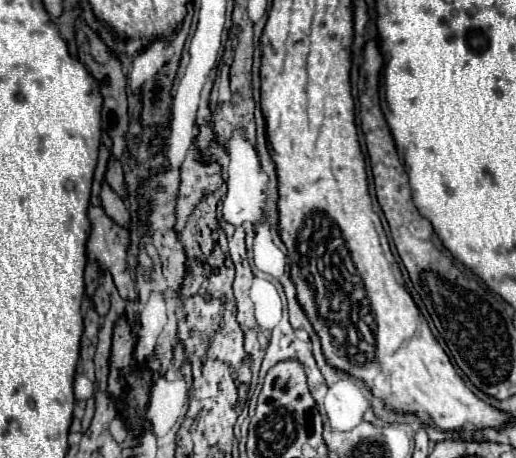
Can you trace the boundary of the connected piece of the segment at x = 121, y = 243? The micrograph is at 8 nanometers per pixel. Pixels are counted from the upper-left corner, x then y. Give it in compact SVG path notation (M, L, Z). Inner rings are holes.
M90 207L88 217L92 223L92 233L88 237L88 257L96 259L102 269L110 271L116 283L120 297L136 299L134 279L130 277L126 265L126 249L130 243L130 235L124 227L120 227L114 219L106 215L102 207Z

